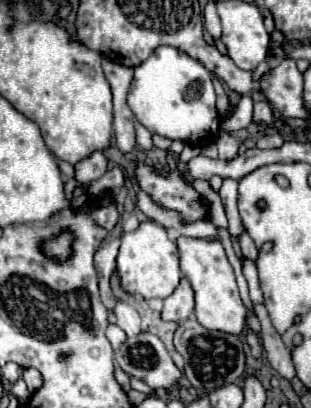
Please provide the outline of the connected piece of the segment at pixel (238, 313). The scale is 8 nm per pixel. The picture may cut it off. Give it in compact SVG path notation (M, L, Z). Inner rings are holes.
M180 236L176 240L180 250L180 270L182 276L188 278L192 290L196 294L196 318L208 330L222 330L240 336L246 324L246 308L240 300L236 278L232 266L226 258L226 252L218 240L210 238L186 238Z

